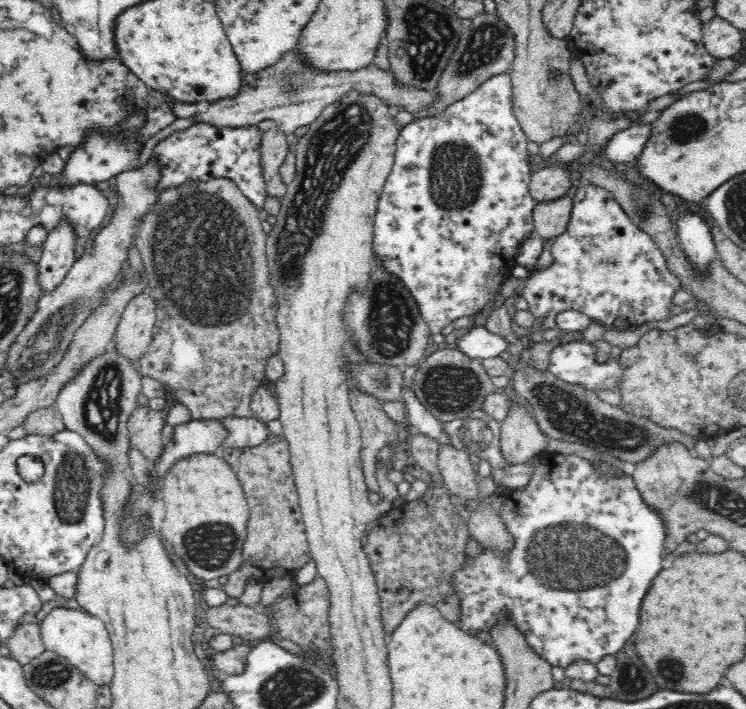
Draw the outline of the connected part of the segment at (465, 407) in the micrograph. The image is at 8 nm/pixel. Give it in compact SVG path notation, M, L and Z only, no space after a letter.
M439 346L430 349L417 364L417 370L412 376L409 388L417 401L439 421L452 422L458 418L469 418L474 410L482 408L484 398L498 389L488 371L478 358L470 358L468 354L460 352L455 346Z

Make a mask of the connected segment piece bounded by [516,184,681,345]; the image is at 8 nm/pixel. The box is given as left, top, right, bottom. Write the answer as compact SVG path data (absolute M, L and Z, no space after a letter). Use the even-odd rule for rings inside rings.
M582 185L574 190L572 200L574 208L566 230L549 244L552 264L543 269L538 266L544 239L533 230L516 256L516 264L526 266L528 272L522 295L532 316L540 322L540 332L533 335L532 345L544 340L542 334L559 327L556 318L566 310L576 310L594 324L618 332L646 322L672 320L672 298L681 289L681 280L668 269L662 249L647 232L630 222L603 188Z

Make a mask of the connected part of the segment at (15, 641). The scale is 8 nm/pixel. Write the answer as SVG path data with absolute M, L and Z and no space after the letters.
M21 621L16 630L9 634L6 642L10 654L24 666L45 649L37 622Z

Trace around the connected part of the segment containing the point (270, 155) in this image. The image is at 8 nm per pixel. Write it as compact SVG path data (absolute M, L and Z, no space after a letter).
M264 120L256 125L259 132L259 165L261 177L270 196L275 196L280 202L285 191L285 184L280 178L278 168L282 166L288 154L288 140L286 133L280 130L279 125L272 120Z

